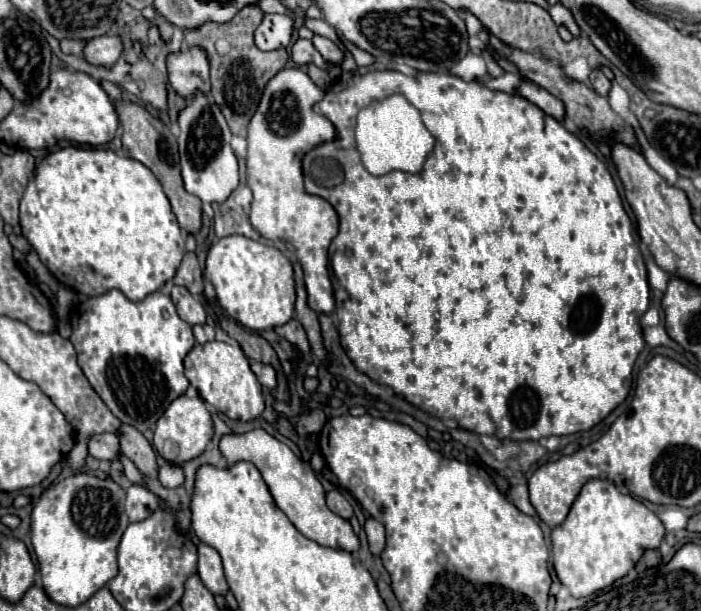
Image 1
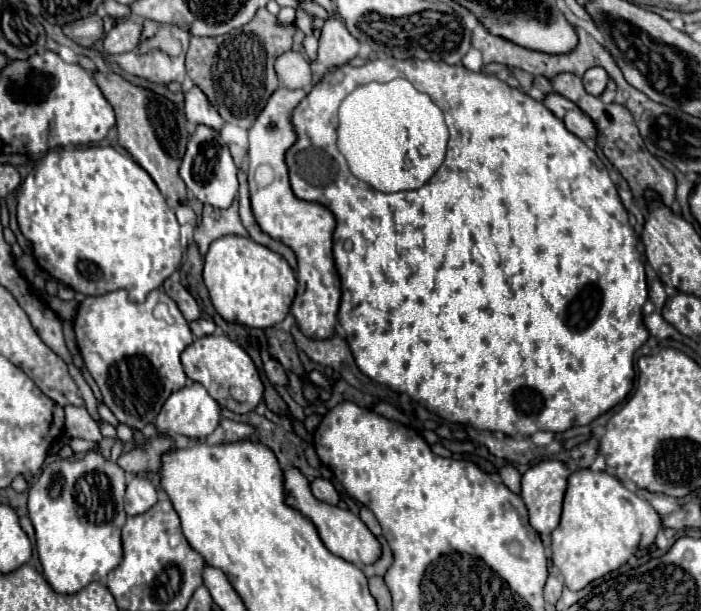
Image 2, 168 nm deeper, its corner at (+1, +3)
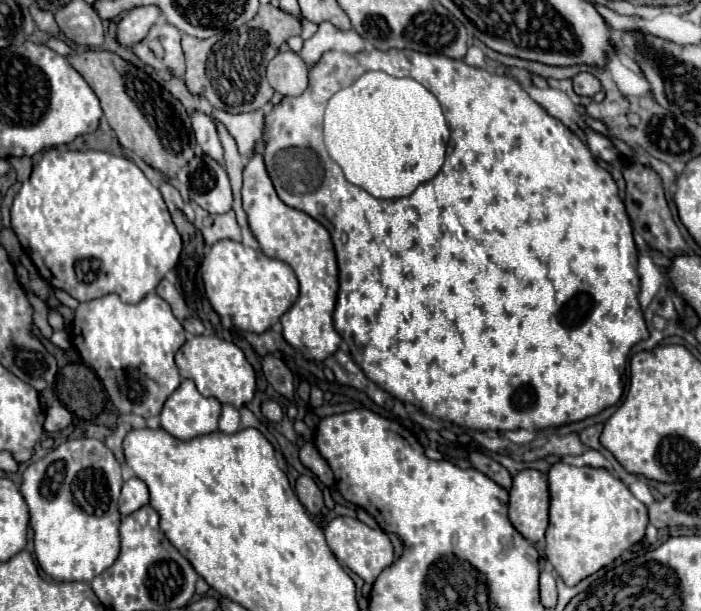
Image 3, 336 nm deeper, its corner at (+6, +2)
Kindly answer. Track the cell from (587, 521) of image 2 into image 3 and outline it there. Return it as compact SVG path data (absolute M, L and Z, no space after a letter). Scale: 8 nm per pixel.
M556 462L548 472L548 484L550 526L546 530L546 560L566 586L576 586L580 580L612 564L624 550L644 538L648 526L646 506L608 470Z

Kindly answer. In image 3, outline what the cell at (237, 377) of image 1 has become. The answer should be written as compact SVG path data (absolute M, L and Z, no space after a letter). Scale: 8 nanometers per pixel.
M194 336L175 355L175 363L183 379L194 380L202 396L214 396L220 404L234 408L246 406L256 391L256 374L244 352L218 336Z

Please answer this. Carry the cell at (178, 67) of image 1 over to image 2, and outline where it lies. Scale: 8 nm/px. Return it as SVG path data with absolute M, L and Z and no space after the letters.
M191 87L189 91L185 91L185 113L193 125L209 125L217 131L221 131L225 125L221 115L211 107L211 103L199 87Z

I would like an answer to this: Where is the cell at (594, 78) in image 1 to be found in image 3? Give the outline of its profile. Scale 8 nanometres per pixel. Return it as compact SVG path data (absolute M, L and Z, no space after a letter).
M590 72L576 74L572 78L572 82L574 82L574 92L578 96L590 96L592 98L600 90L600 80L594 74L590 74Z

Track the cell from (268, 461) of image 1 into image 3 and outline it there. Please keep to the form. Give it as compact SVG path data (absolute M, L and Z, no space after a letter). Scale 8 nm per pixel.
M338 516L334 520L330 520L324 526L324 536L328 542L328 548L334 552L336 560L344 566L348 566L352 572L356 572L366 584L372 584L378 574L392 564L394 552L392 552L392 544L388 540L388 536L382 530L372 530L370 526L366 526L364 522L356 520L356 518L348 518L348 516Z

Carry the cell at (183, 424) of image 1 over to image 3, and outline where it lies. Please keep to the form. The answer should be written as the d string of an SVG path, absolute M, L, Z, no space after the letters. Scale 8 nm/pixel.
M182 380L160 412L160 426L180 440L210 434L218 428L222 404L196 390L192 380Z

